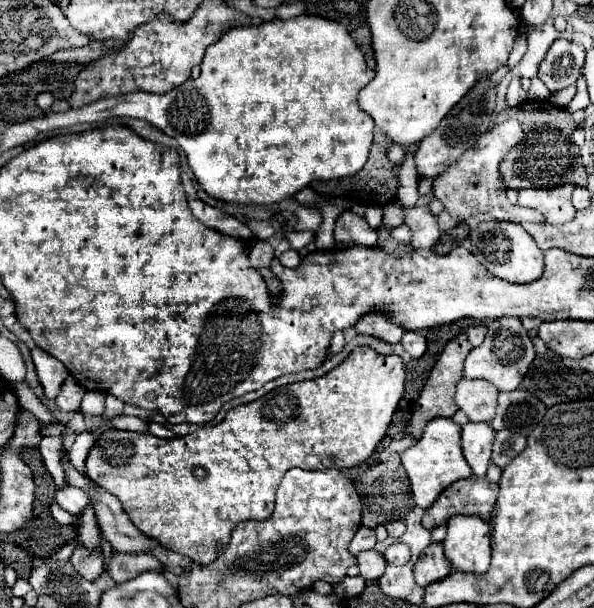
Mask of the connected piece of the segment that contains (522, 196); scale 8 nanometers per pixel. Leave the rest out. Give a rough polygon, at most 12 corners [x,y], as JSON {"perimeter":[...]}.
{"perimeter":[[575,185],[519,191],[517,203],[541,211],[551,225],[575,217]]}

